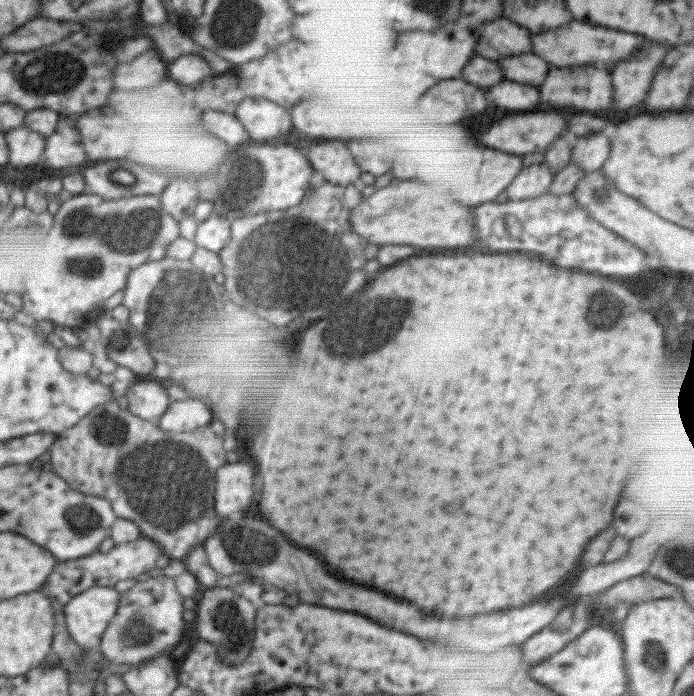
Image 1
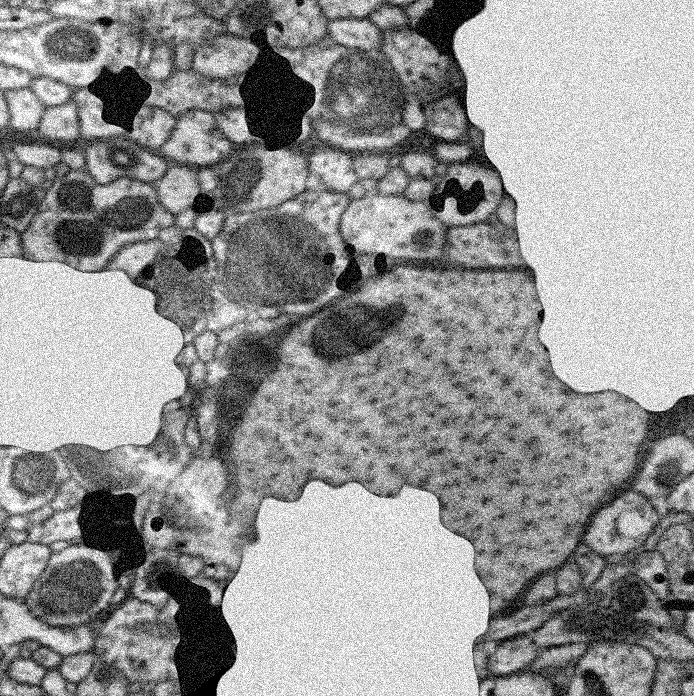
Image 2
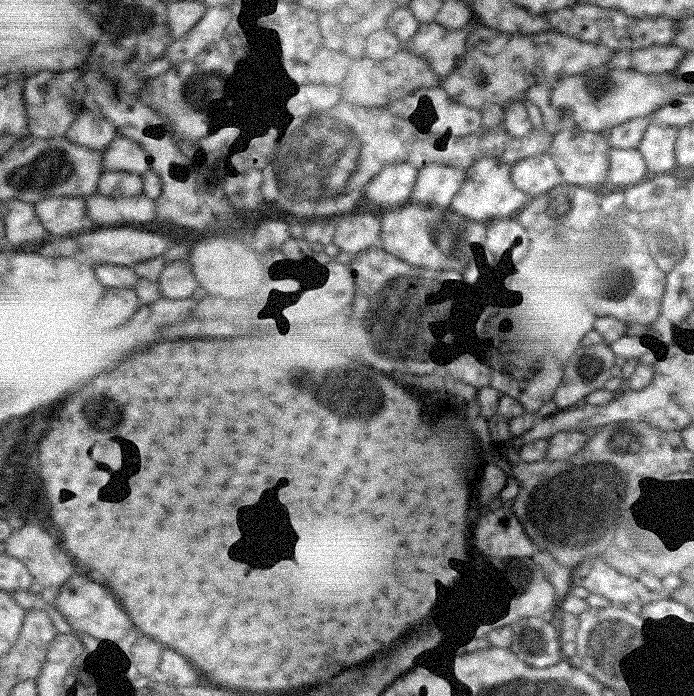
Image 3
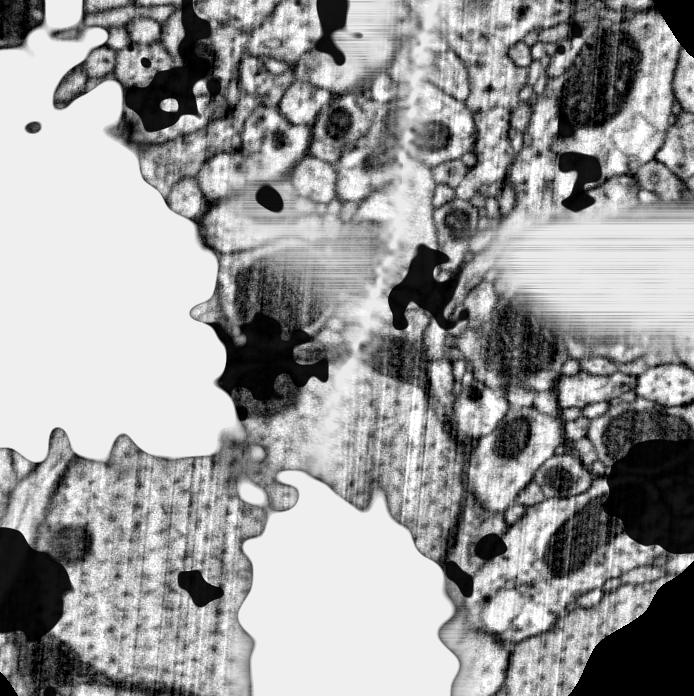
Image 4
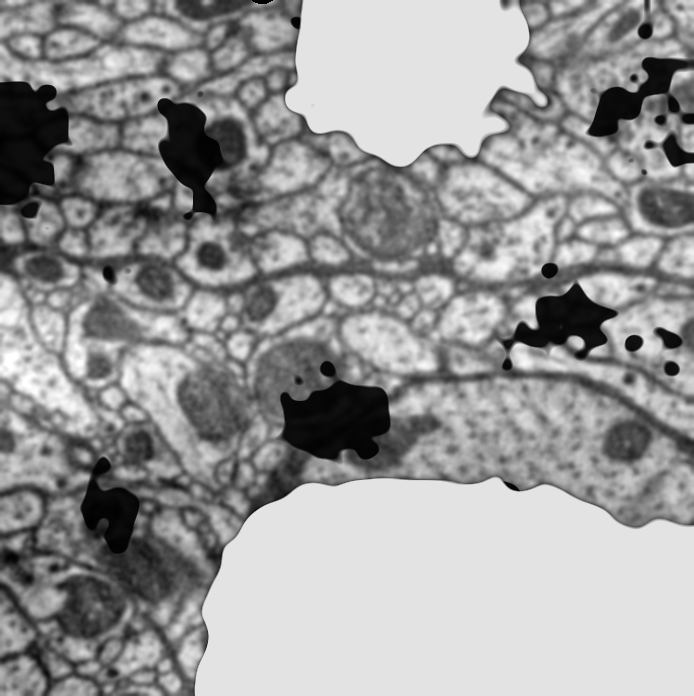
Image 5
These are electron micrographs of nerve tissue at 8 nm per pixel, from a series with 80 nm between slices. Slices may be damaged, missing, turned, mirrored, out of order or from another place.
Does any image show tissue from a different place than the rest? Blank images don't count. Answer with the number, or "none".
none

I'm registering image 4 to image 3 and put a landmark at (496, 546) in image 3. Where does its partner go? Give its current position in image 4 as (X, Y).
(476, 420)

